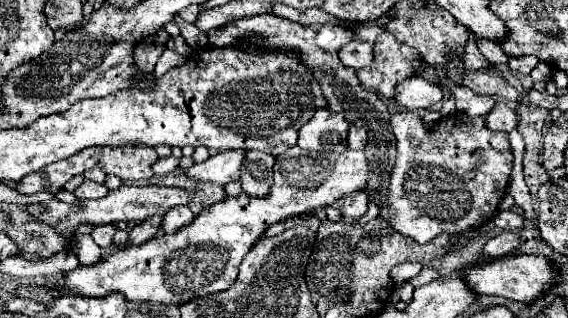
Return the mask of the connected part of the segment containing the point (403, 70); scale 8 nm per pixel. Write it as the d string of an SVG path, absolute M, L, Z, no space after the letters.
M389 32L378 38L373 54L373 62L365 70L357 70L357 78L365 90L375 92L381 98L393 98L395 84L413 76L415 68L423 64L419 60L419 52L407 48Z

